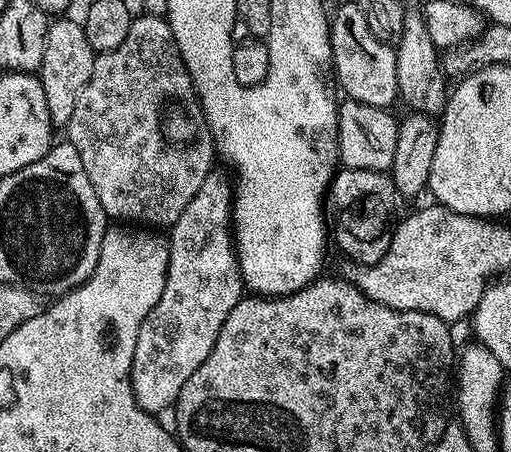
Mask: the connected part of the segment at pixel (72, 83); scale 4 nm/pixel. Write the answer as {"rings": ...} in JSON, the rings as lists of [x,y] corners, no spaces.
{"rings":[[[62,16],[51,21],[48,36],[44,40],[44,60],[40,77],[44,88],[44,100],[48,104],[48,116],[55,127],[64,128],[72,120],[76,100],[84,84],[88,84],[92,76],[95,57],[96,52],[92,44],[88,44],[88,36],[84,36],[81,21],[73,22],[70,16]]]}

